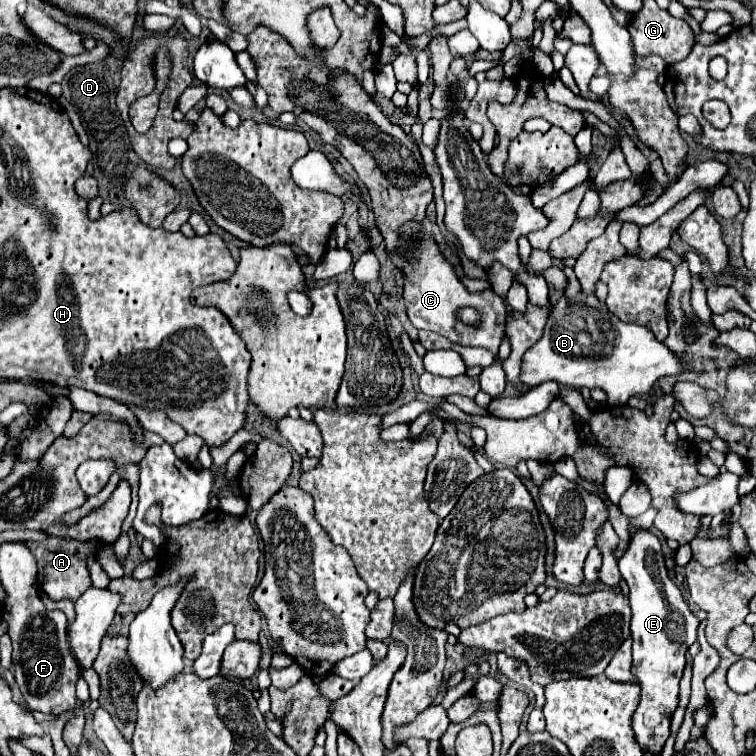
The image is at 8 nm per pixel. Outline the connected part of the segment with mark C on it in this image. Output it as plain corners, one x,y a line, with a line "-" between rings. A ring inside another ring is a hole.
408,223
408,225
400,227
400,235
402,235
402,245
406,245
410,241
414,245
414,251
408,261
404,261
400,255
390,255
390,259
404,273
404,301
406,301
408,317
414,323
414,327
440,333
446,339
450,339
452,343
462,345
462,347
484,347
490,353
494,353
494,359
498,363
500,361
498,345
502,341
504,327
506,327
506,307
504,307
502,299
494,291
484,291
484,293
466,291
462,281
456,277
452,265
440,253
430,231
424,229
422,225
-
462,307
478,309
480,323
478,325
462,323
456,315
456,311
460,311

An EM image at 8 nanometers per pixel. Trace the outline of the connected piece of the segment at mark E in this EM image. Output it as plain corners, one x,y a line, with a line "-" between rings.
636,529
630,533
628,547
618,559
622,577
630,587
632,607
632,639
634,639
634,663
632,673
640,681
640,705
632,717
632,729
644,751
660,753
670,735
670,717
678,707
678,683
686,663
686,651
696,641
698,617
688,609
680,589
668,577
662,553
662,541
648,529

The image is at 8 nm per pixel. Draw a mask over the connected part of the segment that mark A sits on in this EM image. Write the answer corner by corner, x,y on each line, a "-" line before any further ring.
50,537
48,541
28,541
26,543
30,551
34,553
38,561
38,585
52,601
70,599
76,601
86,589
92,587
92,579
86,569
86,555
88,547
74,539
62,539
62,537

